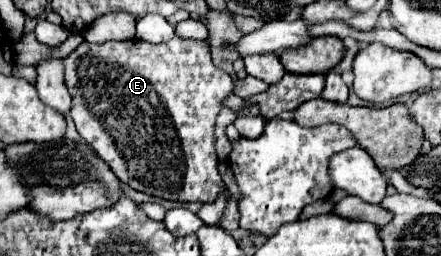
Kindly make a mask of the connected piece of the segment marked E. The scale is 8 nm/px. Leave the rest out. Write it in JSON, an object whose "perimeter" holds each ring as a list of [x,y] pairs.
{"perimeter":[[[174,37],[158,45],[140,39],[108,41],[104,45],[82,43],[64,59],[64,65],[66,85],[72,95],[72,121],[122,183],[146,195],[180,203],[214,203],[226,191],[218,173],[214,121],[222,109],[222,101],[232,93],[234,79],[214,67],[208,41]]]}

